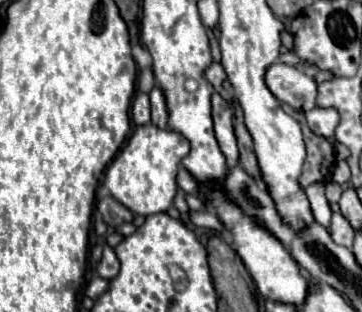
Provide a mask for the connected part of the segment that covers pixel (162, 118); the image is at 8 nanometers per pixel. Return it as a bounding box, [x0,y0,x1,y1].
[150,86,168,130]

